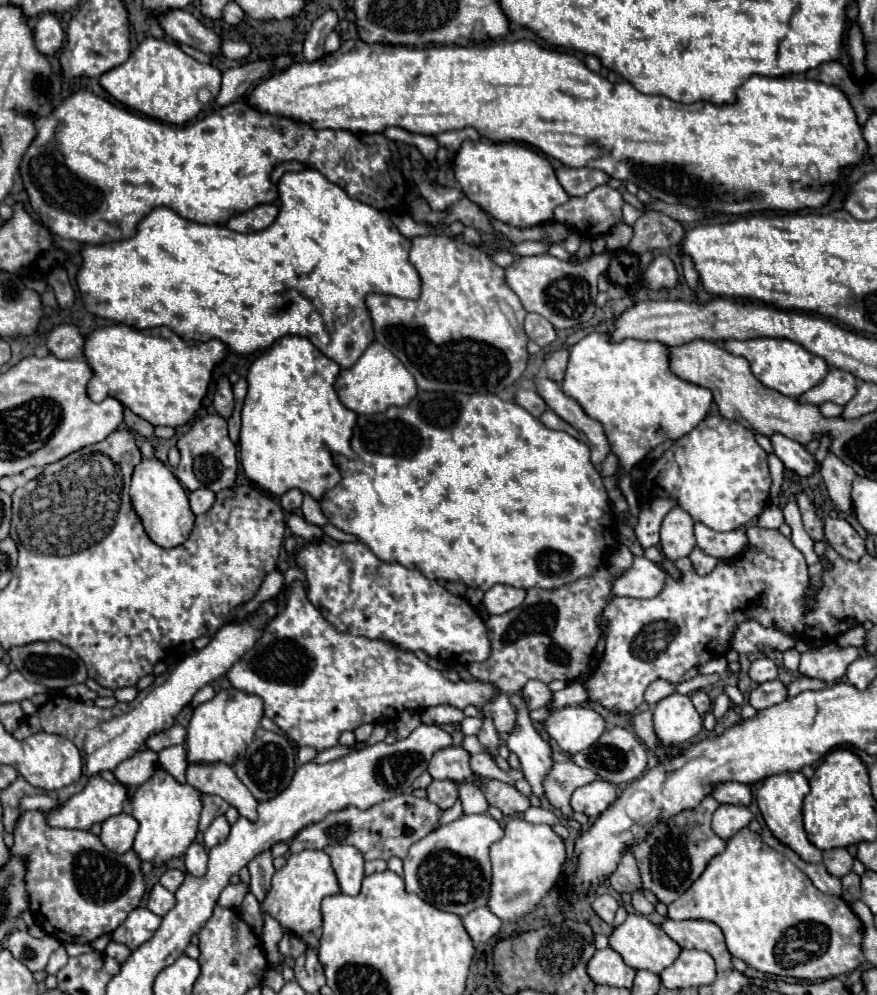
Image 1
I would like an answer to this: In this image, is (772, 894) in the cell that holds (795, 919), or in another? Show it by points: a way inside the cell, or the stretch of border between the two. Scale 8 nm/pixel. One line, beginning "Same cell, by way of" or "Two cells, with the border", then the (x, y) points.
Same cell, by way of (781, 909)

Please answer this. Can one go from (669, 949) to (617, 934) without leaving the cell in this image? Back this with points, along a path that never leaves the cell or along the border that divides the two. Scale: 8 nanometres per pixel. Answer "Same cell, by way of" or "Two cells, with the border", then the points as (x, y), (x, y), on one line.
Same cell, by way of (659, 958)

